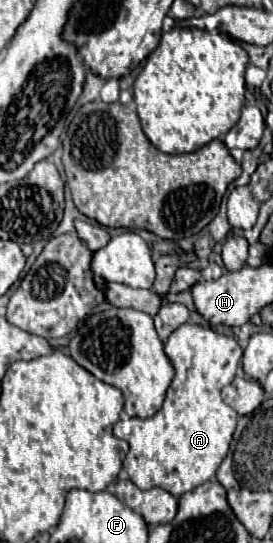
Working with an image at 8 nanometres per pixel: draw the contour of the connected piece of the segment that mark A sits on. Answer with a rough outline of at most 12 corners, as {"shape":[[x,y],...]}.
{"shape":[[184,323],[150,419],[120,419],[136,487],[180,497],[212,479],[238,413],[220,391],[234,337]]}

